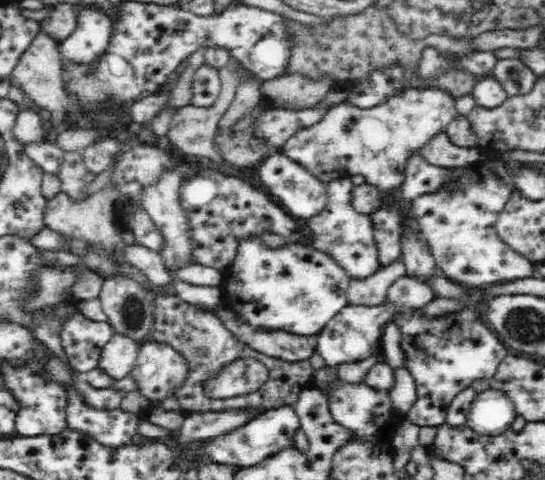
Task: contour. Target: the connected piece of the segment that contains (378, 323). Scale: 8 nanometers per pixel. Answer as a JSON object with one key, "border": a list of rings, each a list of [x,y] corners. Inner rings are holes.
{"border":[[[404,271],[386,292],[382,303],[379,304],[349,304],[346,303],[335,316],[317,334],[316,352],[323,357],[325,366],[329,369],[336,369],[340,366],[369,359],[381,344],[381,334],[385,324],[393,322],[395,318],[405,315],[408,311],[420,310],[431,302],[431,289],[409,290],[409,275]]]}

